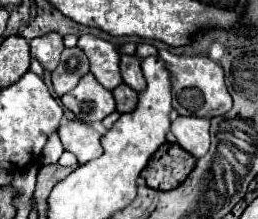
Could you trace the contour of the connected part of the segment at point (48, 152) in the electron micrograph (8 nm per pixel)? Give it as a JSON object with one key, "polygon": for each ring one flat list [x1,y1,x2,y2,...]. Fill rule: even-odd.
{"polygon":[[57,130,49,136,47,144,43,146,43,152,41,152,41,164,55,164,59,160,59,156,63,154,63,144,57,136]]}

